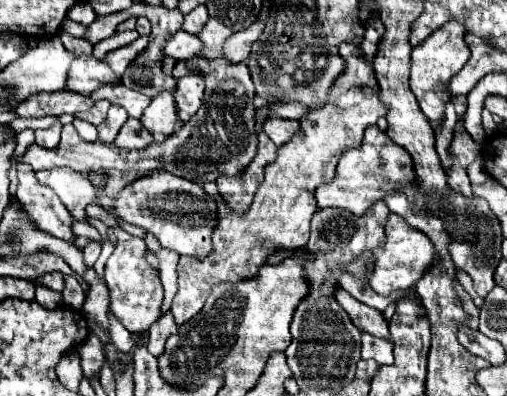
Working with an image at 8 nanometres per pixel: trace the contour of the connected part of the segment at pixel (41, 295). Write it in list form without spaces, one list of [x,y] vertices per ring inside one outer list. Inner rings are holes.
[[[38,285],[36,287],[36,301],[46,309],[56,309],[64,303],[64,297],[62,297],[62,293],[56,293],[52,289],[46,289],[46,287]]]

